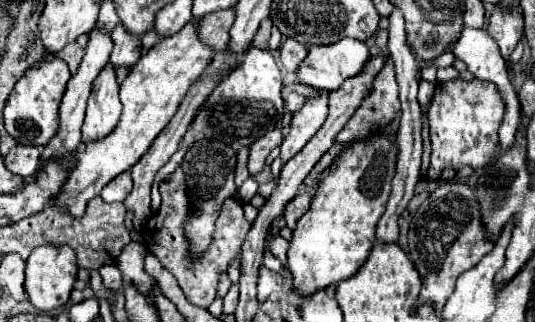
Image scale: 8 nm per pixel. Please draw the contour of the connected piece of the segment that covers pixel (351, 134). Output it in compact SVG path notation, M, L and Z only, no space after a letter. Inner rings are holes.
M388 58L380 74L374 78L368 96L362 100L360 108L348 120L348 126L344 126L344 130L340 130L340 134L336 136L334 146L346 144L352 138L362 138L366 130L370 130L376 124L382 128L384 124L394 120L398 110L400 110L398 82L394 76L392 60Z

